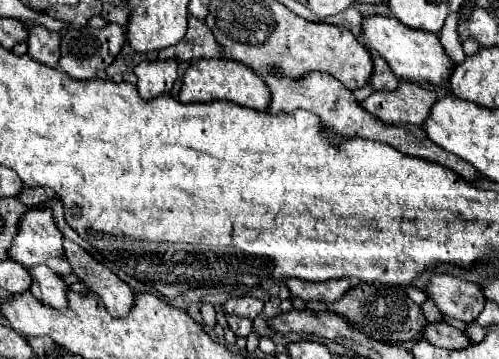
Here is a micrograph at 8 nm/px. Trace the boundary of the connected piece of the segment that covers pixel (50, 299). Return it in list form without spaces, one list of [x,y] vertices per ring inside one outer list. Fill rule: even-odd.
[[[37,264],[35,268],[29,268],[29,274],[33,278],[31,292],[37,300],[51,304],[53,308],[67,308],[67,286],[55,272],[51,272],[43,264]]]

